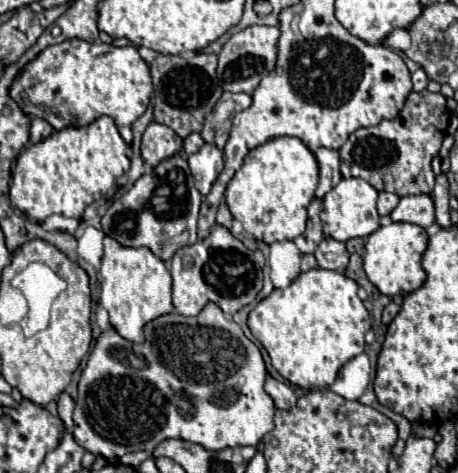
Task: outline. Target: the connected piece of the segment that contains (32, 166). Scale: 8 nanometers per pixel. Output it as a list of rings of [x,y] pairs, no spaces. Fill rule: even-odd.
[[[100,116],[86,128],[70,126],[56,130],[46,140],[30,144],[18,156],[18,166],[12,176],[12,206],[38,222],[52,214],[80,220],[84,208],[114,188],[116,180],[129,167],[126,142],[110,116]]]

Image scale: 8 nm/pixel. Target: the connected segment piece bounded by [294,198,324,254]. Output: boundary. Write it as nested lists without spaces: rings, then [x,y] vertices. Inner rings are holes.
[[[314,198],[312,204],[308,206],[308,224],[306,224],[306,230],[302,232],[302,236],[298,236],[294,242],[296,246],[300,248],[300,252],[308,254],[308,252],[314,252],[320,244],[320,240],[324,238],[324,232],[322,232],[322,224],[320,224],[320,206],[322,206],[322,200],[320,198]]]

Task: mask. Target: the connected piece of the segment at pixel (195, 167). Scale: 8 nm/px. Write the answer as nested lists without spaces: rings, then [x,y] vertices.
[[[204,144],[196,154],[188,156],[188,162],[198,192],[206,196],[210,192],[210,186],[224,168],[222,150],[218,150],[214,144]]]

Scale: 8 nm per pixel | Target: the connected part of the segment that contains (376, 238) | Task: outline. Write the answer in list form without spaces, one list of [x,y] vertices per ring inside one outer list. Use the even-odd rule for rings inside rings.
[[[392,222],[390,226],[378,228],[374,234],[368,236],[364,246],[364,270],[368,280],[386,296],[406,296],[418,290],[424,280],[426,272],[422,268],[422,254],[428,246],[428,234],[424,228],[408,222]]]

